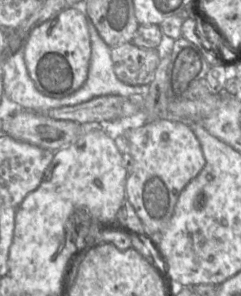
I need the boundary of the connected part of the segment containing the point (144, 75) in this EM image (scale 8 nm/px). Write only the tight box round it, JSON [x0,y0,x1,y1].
[111,42,160,85]

